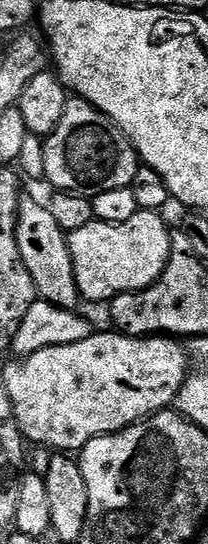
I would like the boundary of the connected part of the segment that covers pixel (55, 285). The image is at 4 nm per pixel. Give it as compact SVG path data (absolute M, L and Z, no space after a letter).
M25 197L17 206L17 244L19 257L23 257L27 273L31 273L31 281L35 281L38 296L56 307L76 308L79 292L73 276L73 258L69 252L67 233L59 229L55 217L51 217L48 206L42 200L40 203L37 199Z

